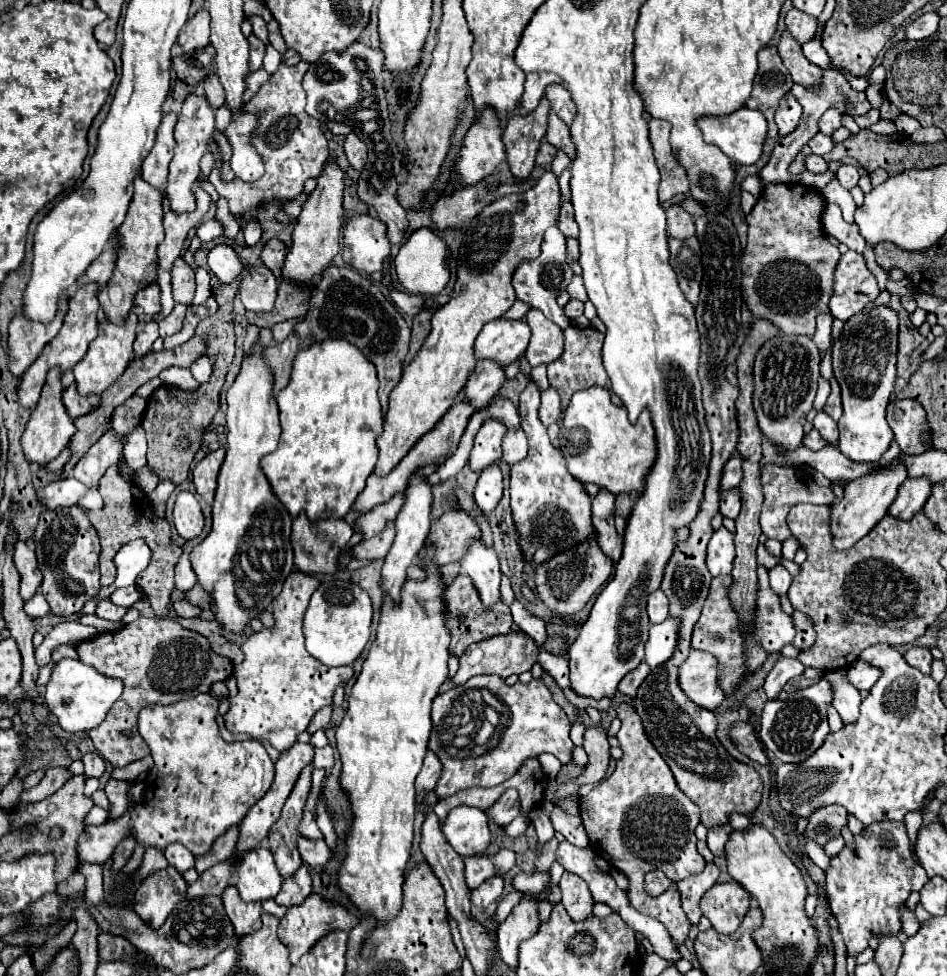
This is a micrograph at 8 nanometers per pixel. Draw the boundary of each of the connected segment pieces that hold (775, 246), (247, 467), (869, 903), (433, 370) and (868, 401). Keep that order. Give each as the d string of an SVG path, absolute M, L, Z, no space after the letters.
M772 182L764 186L756 206L748 214L748 244L742 254L742 298L754 318L762 318L778 326L784 334L814 336L816 316L828 312L828 300L832 296L832 272L840 258L834 244L828 242L822 228L822 214L826 202L818 188L804 184Z
M256 342L254 350L248 358L242 362L242 370L236 378L236 382L228 388L228 414L226 414L226 428L228 428L228 452L224 458L224 464L218 474L218 490L216 500L212 504L212 532L194 546L190 552L192 568L198 576L200 586L212 594L214 606L212 612L216 614L216 620L222 622L226 632L240 632L244 626L256 618L264 608L270 606L270 602L280 594L284 580L294 568L294 552L290 544L290 530L292 530L292 518L286 514L282 502L274 498L274 492L270 490L270 484L266 482L266 476L262 476L262 456L274 452L278 448L280 438L280 420L278 420L278 406L272 396L272 374L266 368L262 360L264 348Z
M878 822L860 836L854 846L846 846L826 872L826 892L830 910L838 922L846 950L856 958L868 948L868 940L880 934L896 934L900 930L898 906L906 902L912 890L920 890L928 882L922 866L912 860L910 840L902 822Z
M544 172L538 184L522 194L508 194L486 206L464 230L462 248L458 254L458 280L452 300L444 304L432 316L432 330L424 340L414 360L404 368L404 374L390 392L388 412L384 418L382 434L376 438L380 458L374 474L384 478L398 462L410 452L410 448L430 432L438 420L454 404L456 396L466 386L468 376L476 366L474 342L482 326L494 318L504 316L516 302L512 288L512 274L518 262L538 258L540 242L546 228L556 224L560 212L560 188L558 178L552 172Z
M890 306L860 310L844 322L840 338L832 340L834 376L842 388L844 414L838 422L840 452L854 462L878 462L890 448L894 432L886 422L886 406L894 394L896 352L898 352L898 314Z

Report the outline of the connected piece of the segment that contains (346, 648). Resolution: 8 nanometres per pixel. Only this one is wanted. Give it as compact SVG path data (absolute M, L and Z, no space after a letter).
M324 580L312 594L310 606L304 616L306 650L326 666L352 664L370 640L372 602L370 596L356 584L344 580Z

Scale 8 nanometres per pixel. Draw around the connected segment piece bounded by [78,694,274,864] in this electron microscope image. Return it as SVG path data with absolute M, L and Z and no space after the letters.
M198 694L196 698L182 700L170 706L148 706L138 716L140 736L146 740L150 754L154 758L154 768L146 778L146 800L132 812L126 812L114 822L100 826L86 826L78 840L78 860L80 862L108 862L116 844L126 836L134 834L144 846L156 846L164 850L168 844L182 844L194 856L210 852L210 846L218 836L222 836L230 826L238 824L252 804L256 804L274 780L274 762L270 760L266 748L258 740L244 742L224 742L216 724L218 702L210 694Z

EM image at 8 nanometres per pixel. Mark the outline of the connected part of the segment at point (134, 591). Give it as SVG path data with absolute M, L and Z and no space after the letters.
M134 584L134 586L130 586L130 588L120 588L120 590L116 590L116 592L110 596L110 600L112 600L114 604L118 604L118 606L130 608L130 606L132 606L134 602L138 602L142 596L144 596L144 592Z

